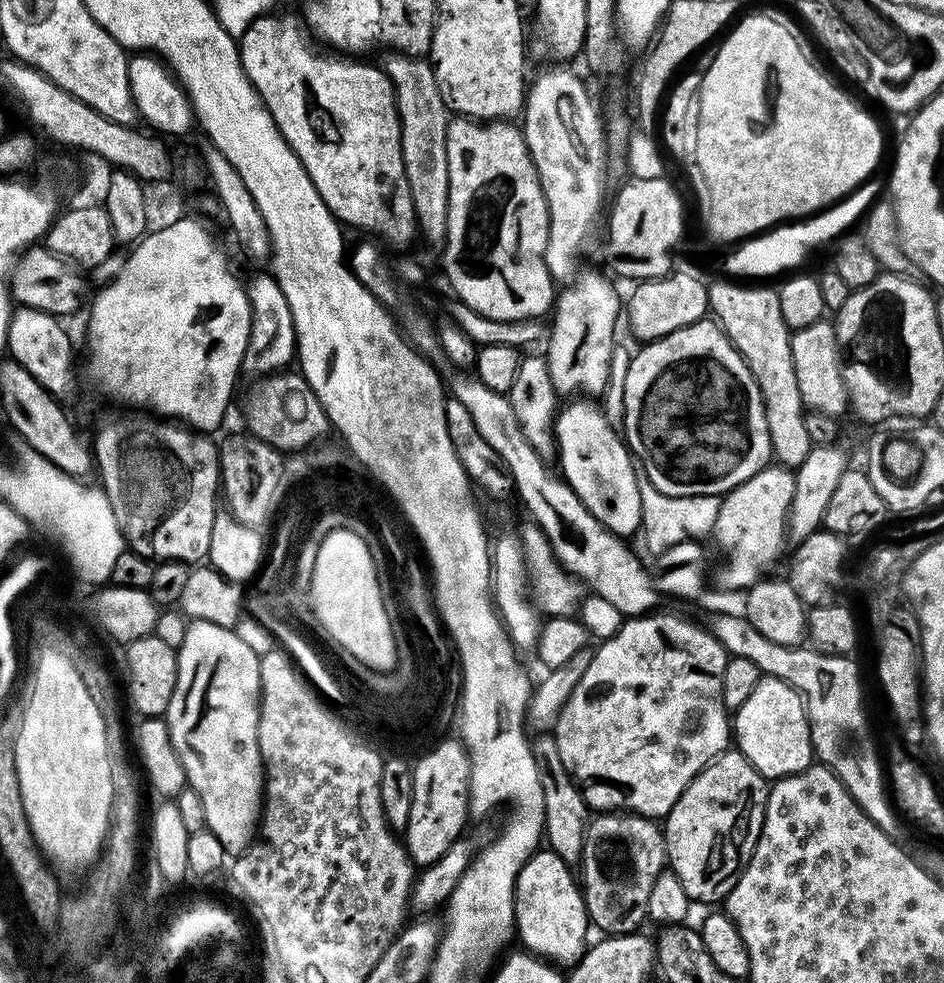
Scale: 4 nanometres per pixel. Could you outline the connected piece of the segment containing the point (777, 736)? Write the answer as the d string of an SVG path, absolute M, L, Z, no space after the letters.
M765 675L754 686L754 694L742 707L734 712L734 744L739 752L747 758L750 766L765 781L775 782L788 776L799 776L807 773L814 764L812 750L812 728L808 725L808 713L801 695L787 683Z

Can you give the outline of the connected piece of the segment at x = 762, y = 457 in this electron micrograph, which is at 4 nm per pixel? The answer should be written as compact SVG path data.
M705 318L698 321L697 324L688 324L687 327L680 328L660 340L645 343L641 348L644 349L632 361L627 361L626 364L622 436L631 451L631 455L638 461L643 475L648 477L650 483L666 496L675 496L677 498L720 498L727 493L733 492L739 484L744 484L751 476L757 476L769 463L772 456L772 439L766 426L764 399L758 390L758 382L754 378L750 366L744 361L738 349L732 345L728 335L720 329L720 325L716 323L715 319Z

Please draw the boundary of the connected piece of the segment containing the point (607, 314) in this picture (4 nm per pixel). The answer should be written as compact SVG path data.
M588 272L585 276L580 276L564 293L557 295L554 300L554 313L556 317L553 318L552 324L550 320L550 335L547 337L546 345L548 344L548 352L546 352L547 365L549 376L552 379L553 386L557 393L564 394L564 392L596 392L596 394L603 393L604 389L608 387L608 376L612 373L614 361L612 361L612 339L616 336L616 315L621 315L622 312L622 296L616 293L616 288L604 276L599 276L596 272Z

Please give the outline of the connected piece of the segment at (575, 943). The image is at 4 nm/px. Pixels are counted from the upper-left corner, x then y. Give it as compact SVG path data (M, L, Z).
M551 850L537 851L520 869L516 879L516 927L518 940L529 953L557 965L568 964L580 959L586 951L584 935L590 929L588 912L584 908L584 893L581 885L572 877L573 869L558 854Z

